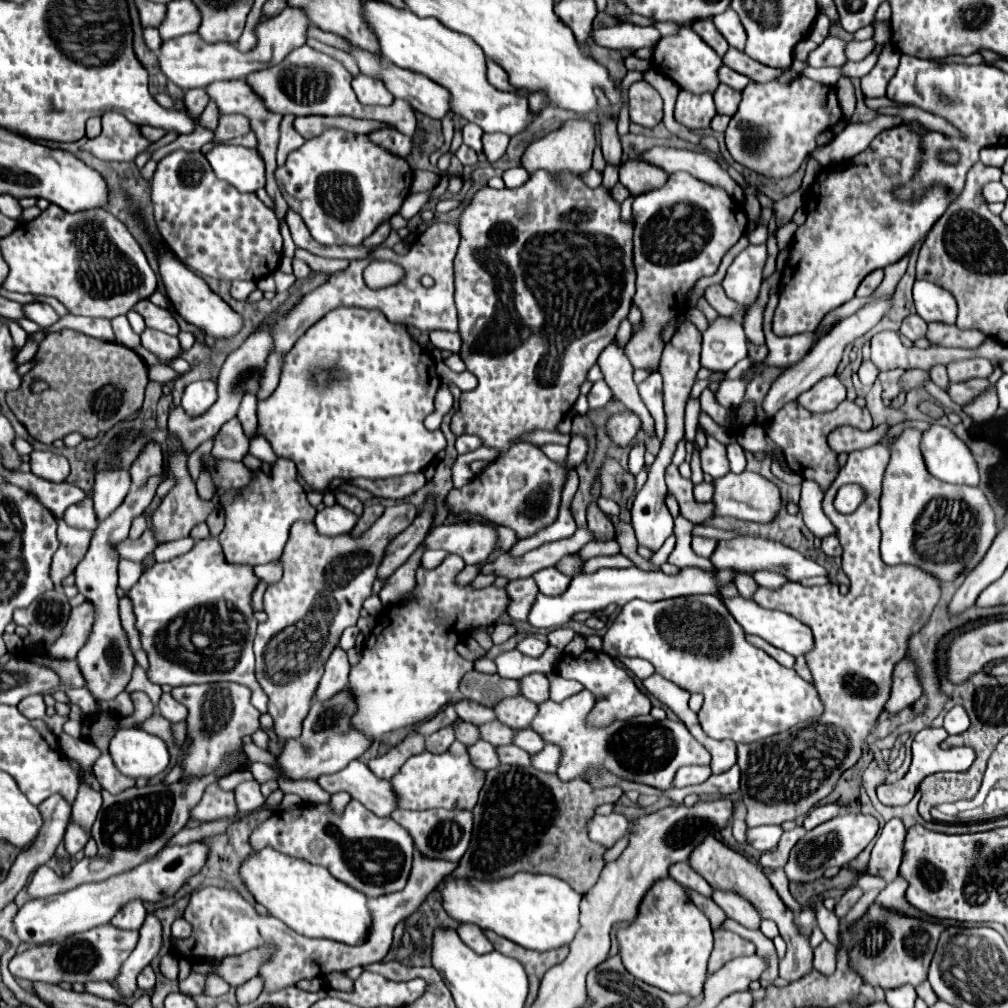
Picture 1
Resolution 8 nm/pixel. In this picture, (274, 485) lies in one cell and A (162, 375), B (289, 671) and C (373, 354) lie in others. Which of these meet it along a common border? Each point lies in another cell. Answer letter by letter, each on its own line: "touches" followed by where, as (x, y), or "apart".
A: apart
B: touches (289, 530)
C: touches (292, 461)

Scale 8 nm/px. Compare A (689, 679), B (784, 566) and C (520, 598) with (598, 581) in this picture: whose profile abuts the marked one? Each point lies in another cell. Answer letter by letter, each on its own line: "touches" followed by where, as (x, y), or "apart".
A: touches (694, 594)
B: touches (728, 568)
C: touches (531, 605)

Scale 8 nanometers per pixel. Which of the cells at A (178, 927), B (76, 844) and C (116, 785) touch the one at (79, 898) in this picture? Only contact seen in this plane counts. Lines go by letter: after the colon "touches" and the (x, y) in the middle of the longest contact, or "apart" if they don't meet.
A: apart
B: apart
C: apart

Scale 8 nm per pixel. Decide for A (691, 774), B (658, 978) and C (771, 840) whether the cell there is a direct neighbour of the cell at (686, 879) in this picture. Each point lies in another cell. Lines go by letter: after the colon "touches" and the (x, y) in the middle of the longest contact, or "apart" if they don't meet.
A: apart
B: touches (677, 882)
C: apart

